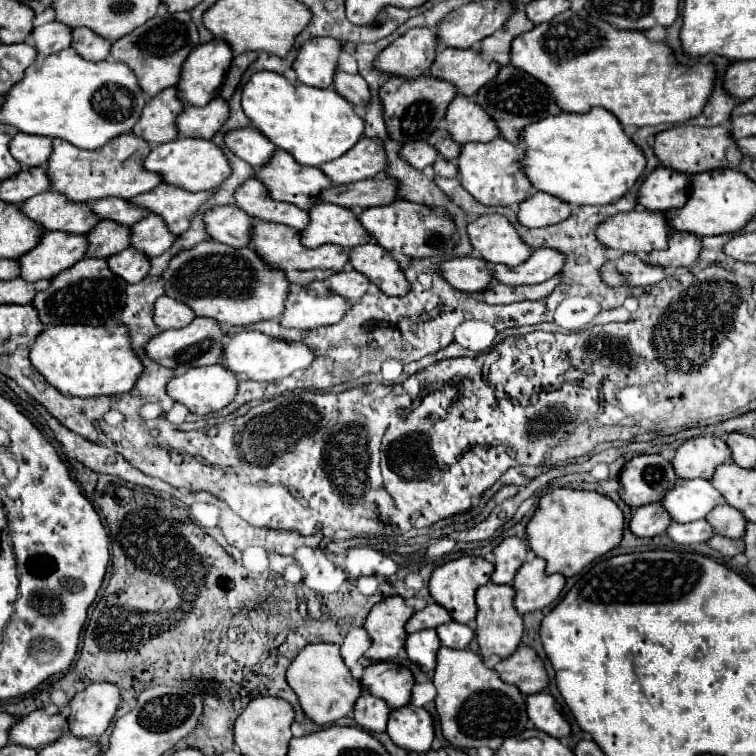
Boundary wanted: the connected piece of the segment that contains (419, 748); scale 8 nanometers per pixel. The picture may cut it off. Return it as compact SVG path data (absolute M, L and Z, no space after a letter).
M407 704L403 708L393 710L387 724L387 732L399 748L423 754L431 750L435 738L433 716L425 708Z

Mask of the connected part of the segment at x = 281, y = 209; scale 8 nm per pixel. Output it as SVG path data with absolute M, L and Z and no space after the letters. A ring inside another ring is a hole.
M253 178L245 180L233 194L233 204L247 212L251 218L279 222L291 226L295 230L303 230L307 222L307 212L289 206L287 202L273 202L269 194L265 194L265 186L261 182L253 182Z

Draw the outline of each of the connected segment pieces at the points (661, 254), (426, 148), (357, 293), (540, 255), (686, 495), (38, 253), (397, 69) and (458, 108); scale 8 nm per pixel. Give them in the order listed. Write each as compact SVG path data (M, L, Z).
M673 232L669 236L669 246L665 250L653 250L649 256L645 256L645 262L649 266L659 266L659 268L691 266L697 260L699 250L701 242L695 234Z
M425 140L405 144L405 146L399 150L399 156L401 156L409 166L413 166L415 170L423 170L425 166L431 166L431 164L437 160L437 154L433 154L433 148L431 148Z
M351 268L337 272L329 278L329 290L345 298L347 302L357 302L367 292L367 286L369 286L369 280Z
M535 250L523 264L519 266L505 266L493 264L491 276L507 286L525 286L525 284L539 284L555 274L559 274L565 260L561 254L553 254L553 250Z
M703 478L677 480L675 488L669 490L669 494L661 500L661 504L669 510L671 518L677 522L701 520L721 502L721 492Z
M43 232L39 244L29 250L29 254L23 254L19 258L19 276L27 282L37 282L37 280L45 280L45 278L53 278L59 274L59 270L67 270L69 266L73 266L75 262L79 262L85 256L85 246L89 246L85 242L85 236L75 234L73 238L69 238L69 234L57 234L57 232Z
M411 28L389 44L373 62L375 70L413 80L425 74L437 52L437 38L429 28Z
M455 96L445 114L447 132L457 144L489 142L497 138L497 126L491 116L471 98Z

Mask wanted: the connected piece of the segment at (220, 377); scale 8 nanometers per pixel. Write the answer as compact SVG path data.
M223 366L189 368L185 374L175 376L167 384L167 394L173 402L187 406L191 414L207 416L225 408L235 392L239 378L233 378Z

